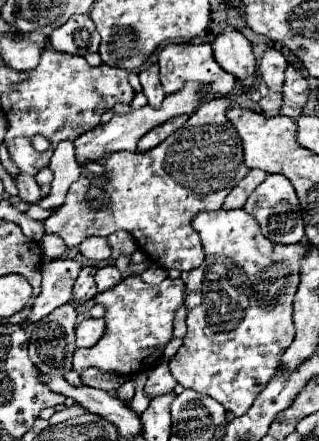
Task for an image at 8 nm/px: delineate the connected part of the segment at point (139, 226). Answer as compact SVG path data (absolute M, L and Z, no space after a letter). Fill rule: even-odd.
M213 98L209 102L203 102L191 116L191 122L183 128L179 128L175 134L171 134L165 142L161 142L157 148L149 152L115 152L105 160L107 176L95 180L89 180L81 176L71 190L67 192L67 200L57 212L53 212L45 220L45 234L57 234L63 238L67 248L79 246L87 236L109 236L115 230L127 230L129 234L135 234L133 240L137 242L139 250L147 254L147 258L159 266L177 268L177 270L193 270L201 266L205 254L199 240L199 234L191 228L191 220L199 212L211 212L219 210L229 194L249 172L249 168L243 162L243 146L237 130L227 118L227 110L233 106L231 100L225 98ZM97 186L107 194L109 204L103 204L101 210L91 210L89 200L85 200L85 192Z

